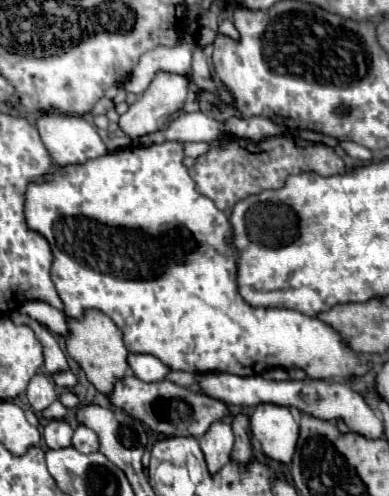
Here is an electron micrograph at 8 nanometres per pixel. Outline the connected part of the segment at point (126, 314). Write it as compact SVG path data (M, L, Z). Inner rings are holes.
M164 142L164 144L150 144L150 146L132 146L122 152L110 152L100 158L86 160L84 164L68 164L68 166L56 166L52 164L52 170L42 176L38 182L30 182L26 196L24 196L24 216L26 216L26 226L40 236L46 238L52 250L52 268L50 276L52 282L58 290L60 300L64 302L64 314L72 318L80 318L82 312L88 308L96 308L104 312L122 332L124 346L128 352L136 354L152 354L158 360L162 360L170 370L184 370L184 372L210 372L210 370L220 370L220 372L232 372L238 376L254 376L262 374L268 368L302 368L310 378L316 380L364 380L372 372L372 362L362 360L336 332L332 326L322 322L320 318L310 318L304 316L296 310L284 310L284 308L252 308L246 304L236 288L236 250L228 244L228 238L232 236L232 226L228 224L228 216L220 212L212 200L206 196L200 196L196 192L196 184L188 174L188 168L182 164L184 160L184 150L182 142Z

